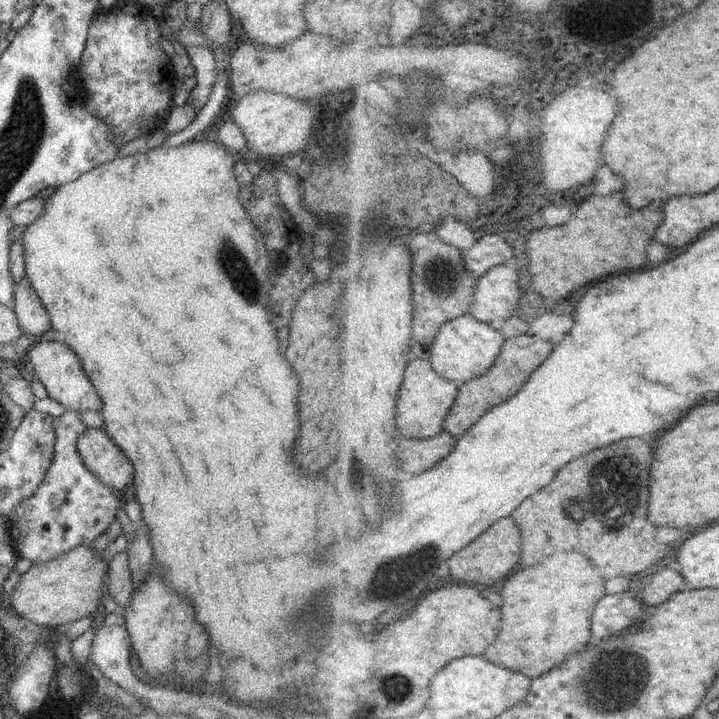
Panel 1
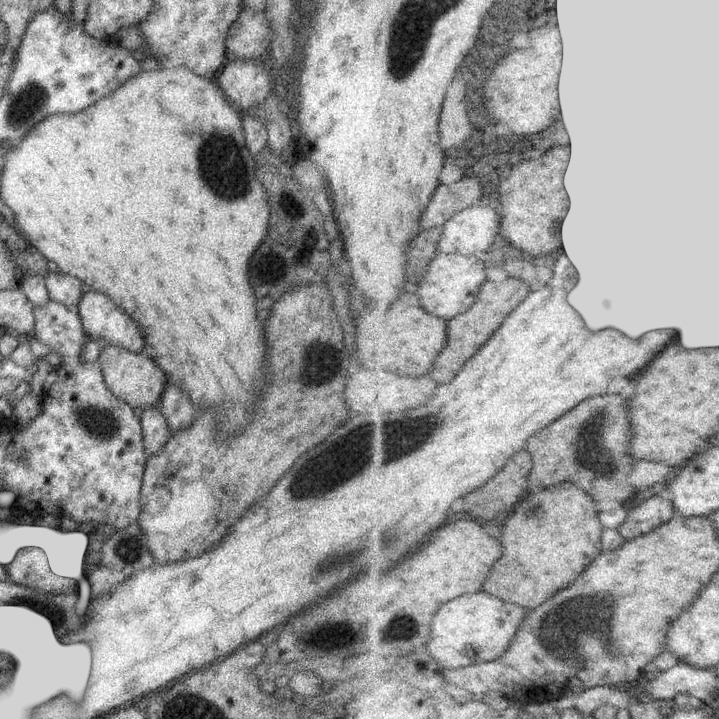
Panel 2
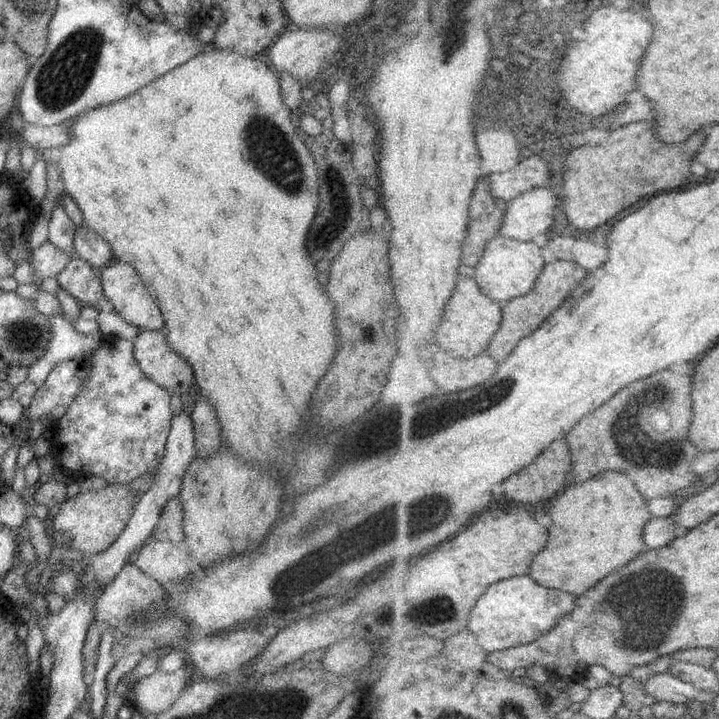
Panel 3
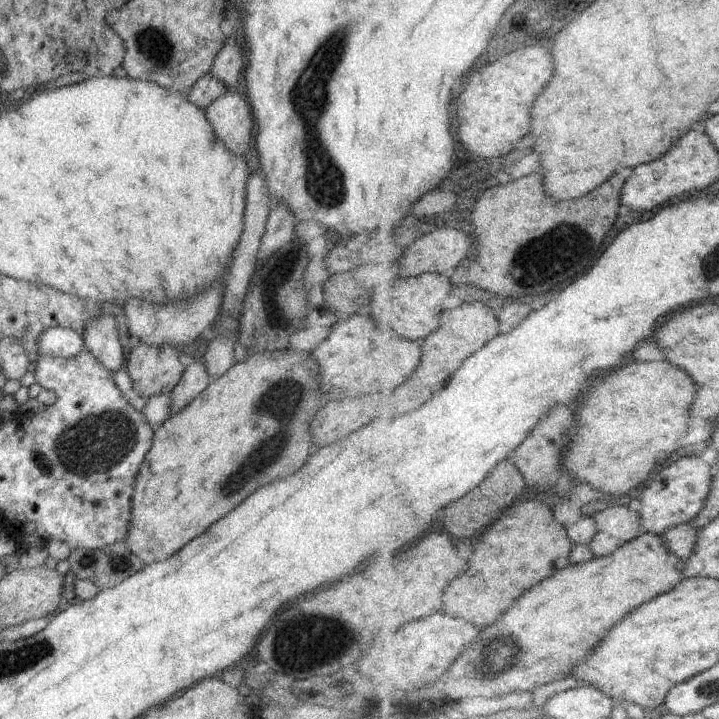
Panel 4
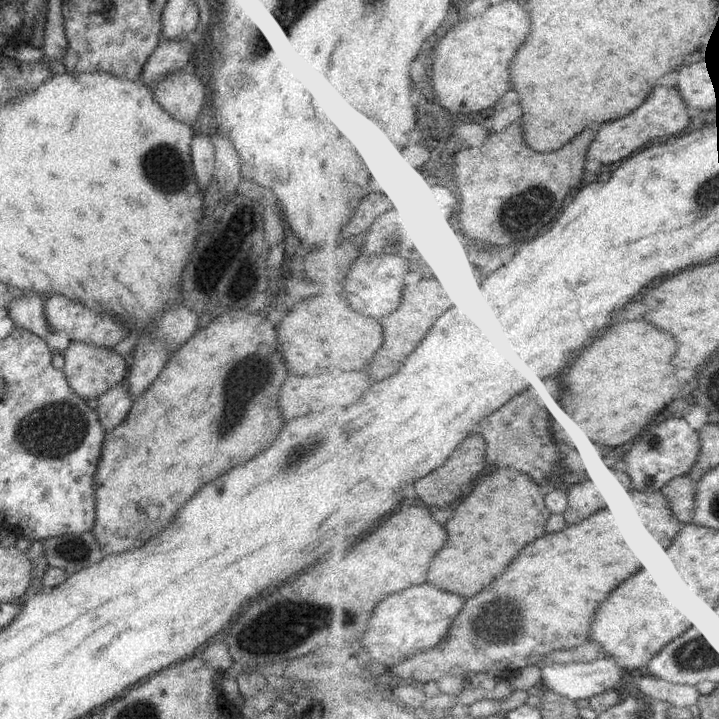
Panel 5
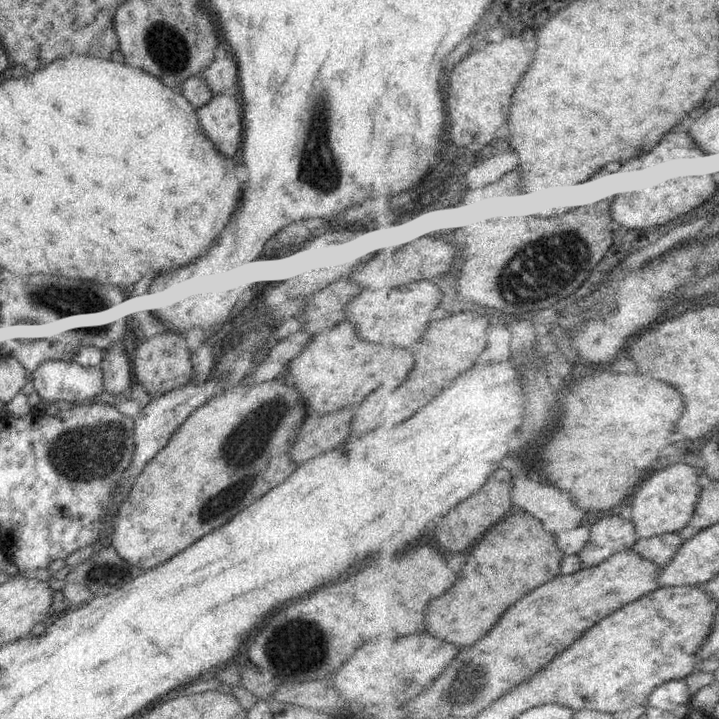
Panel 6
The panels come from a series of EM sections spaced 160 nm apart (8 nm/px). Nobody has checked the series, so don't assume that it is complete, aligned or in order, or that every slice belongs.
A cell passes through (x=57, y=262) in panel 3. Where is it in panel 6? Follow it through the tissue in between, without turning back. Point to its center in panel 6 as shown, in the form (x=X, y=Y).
(x=7, y=376)

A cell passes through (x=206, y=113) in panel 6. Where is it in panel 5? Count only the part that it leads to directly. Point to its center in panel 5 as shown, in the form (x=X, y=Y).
(x=182, y=96)

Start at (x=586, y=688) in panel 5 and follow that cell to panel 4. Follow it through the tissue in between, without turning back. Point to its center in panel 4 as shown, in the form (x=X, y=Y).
(x=588, y=708)

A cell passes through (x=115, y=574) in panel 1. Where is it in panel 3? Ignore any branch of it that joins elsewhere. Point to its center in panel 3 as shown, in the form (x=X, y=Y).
(x=170, y=529)

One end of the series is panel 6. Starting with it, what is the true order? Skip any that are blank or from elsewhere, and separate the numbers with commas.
6, 4, 5, 2, 3, 1

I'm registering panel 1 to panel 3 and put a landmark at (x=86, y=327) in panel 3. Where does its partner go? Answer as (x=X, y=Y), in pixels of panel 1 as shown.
(x=24, y=406)

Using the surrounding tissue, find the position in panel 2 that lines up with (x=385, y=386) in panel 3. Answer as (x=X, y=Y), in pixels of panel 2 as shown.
(x=356, y=408)

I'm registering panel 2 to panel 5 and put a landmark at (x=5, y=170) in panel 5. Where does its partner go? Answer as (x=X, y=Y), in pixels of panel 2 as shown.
(x=64, y=156)

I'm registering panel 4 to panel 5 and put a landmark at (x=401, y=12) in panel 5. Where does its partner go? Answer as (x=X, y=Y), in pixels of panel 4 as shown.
(x=440, y=51)

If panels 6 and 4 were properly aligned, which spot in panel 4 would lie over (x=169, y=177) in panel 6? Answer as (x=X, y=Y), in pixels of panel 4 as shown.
(x=170, y=183)

